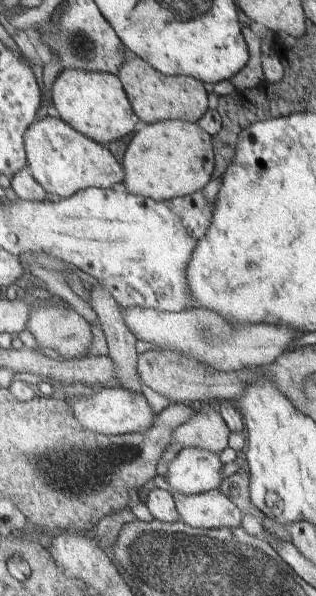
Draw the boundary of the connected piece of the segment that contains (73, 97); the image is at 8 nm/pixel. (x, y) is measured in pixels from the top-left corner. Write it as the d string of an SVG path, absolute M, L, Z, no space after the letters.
M61 71L52 87L52 100L61 118L80 133L105 146L141 126L141 119L127 97L123 81L110 72Z

